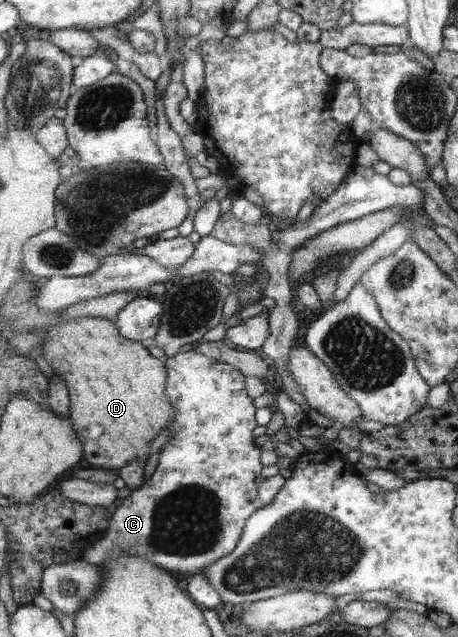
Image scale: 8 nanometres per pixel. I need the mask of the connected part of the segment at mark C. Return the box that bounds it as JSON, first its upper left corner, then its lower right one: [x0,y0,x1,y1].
[82,350,264,574]

